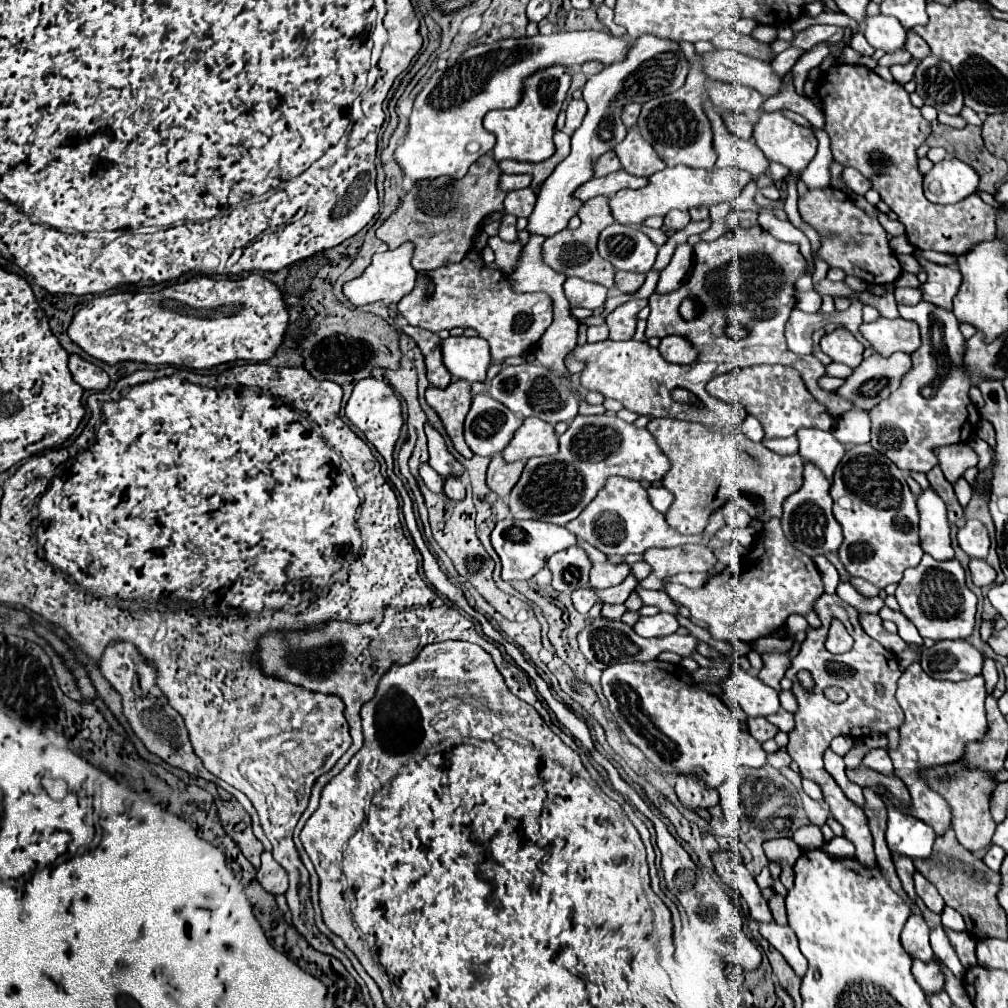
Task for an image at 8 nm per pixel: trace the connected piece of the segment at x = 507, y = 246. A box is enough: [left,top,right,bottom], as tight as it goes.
[489,237,521,273]

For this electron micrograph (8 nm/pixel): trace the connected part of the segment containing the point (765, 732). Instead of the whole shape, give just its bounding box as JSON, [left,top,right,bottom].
[747,717,777,741]

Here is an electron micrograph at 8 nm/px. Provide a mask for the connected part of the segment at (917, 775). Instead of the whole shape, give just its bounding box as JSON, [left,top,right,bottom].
[875,659,987,835]

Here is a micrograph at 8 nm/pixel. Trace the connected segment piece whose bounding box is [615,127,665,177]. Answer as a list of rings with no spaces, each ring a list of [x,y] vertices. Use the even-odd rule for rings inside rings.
[[[637,127],[627,129],[627,137],[615,147],[615,151],[623,169],[637,177],[649,177],[665,169],[663,159],[657,155],[657,151],[653,151],[653,145],[649,145],[647,139],[641,139]]]

